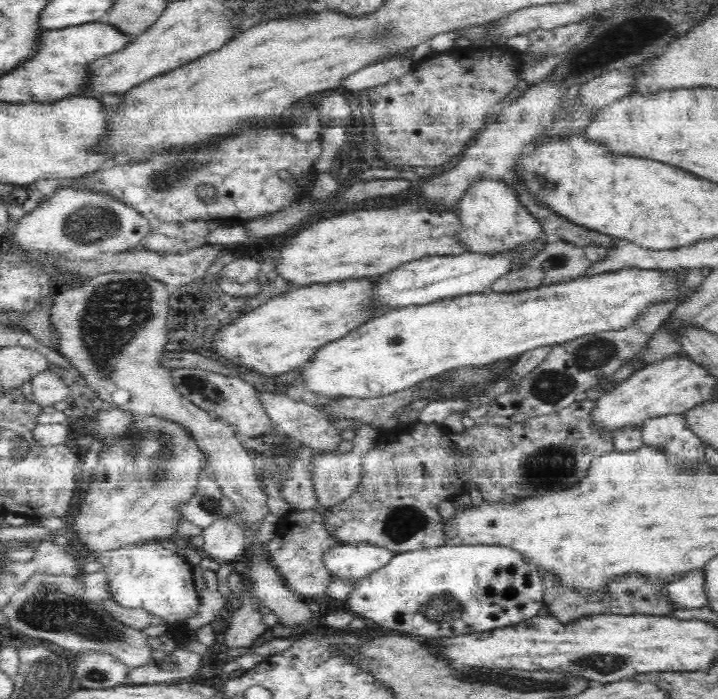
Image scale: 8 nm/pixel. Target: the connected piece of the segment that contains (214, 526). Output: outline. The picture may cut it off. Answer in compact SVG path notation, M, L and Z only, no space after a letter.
M240 510L225 517L218 517L209 527L203 529L204 539L201 552L204 556L219 562L239 559L245 550L246 535L242 527Z

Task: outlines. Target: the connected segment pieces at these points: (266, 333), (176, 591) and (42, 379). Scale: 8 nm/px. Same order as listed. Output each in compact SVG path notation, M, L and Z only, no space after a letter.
M365 278L351 279L330 285L299 287L290 294L278 294L220 327L210 339L207 350L216 361L250 374L254 372L264 380L285 378L288 372L301 368L318 347L342 338L374 316L374 312L363 308L369 299L369 284Z
M161 540L130 543L125 548L102 552L95 560L102 564L102 574L108 578L112 601L124 609L144 611L166 626L166 634L176 640L177 649L172 654L159 654L160 662L155 666L160 672L178 673L181 665L176 652L186 650L184 646L194 642L191 633L196 630L190 629L187 621L198 614L201 606L194 581L194 566L182 554L164 548Z
M49 369L44 374L33 378L32 391L33 403L41 408L53 406L56 402L70 401L70 390L62 379Z

